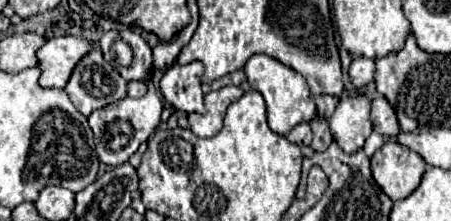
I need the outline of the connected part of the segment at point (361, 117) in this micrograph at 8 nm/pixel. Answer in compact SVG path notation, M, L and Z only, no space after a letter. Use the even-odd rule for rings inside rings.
M355 92L351 96L341 96L333 116L329 118L329 126L335 142L345 152L355 152L357 148L363 148L365 140L373 132L369 110L371 102L365 94Z

